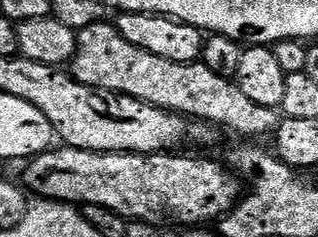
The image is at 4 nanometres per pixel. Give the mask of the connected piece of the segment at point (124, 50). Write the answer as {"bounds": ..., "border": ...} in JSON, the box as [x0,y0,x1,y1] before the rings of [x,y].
{"bounds":[69,22,281,136],"border":[[[110,22],[85,26],[85,30],[77,34],[77,50],[69,71],[77,82],[90,88],[132,96],[167,112],[177,112],[220,129],[228,128],[239,136],[274,133],[281,119],[276,109],[257,106],[257,102],[241,94],[234,79],[215,74],[202,62],[186,64],[169,62],[169,58],[157,58],[157,54],[149,54],[149,50],[141,50],[141,46],[133,46],[133,42],[125,42],[118,27]]]}

